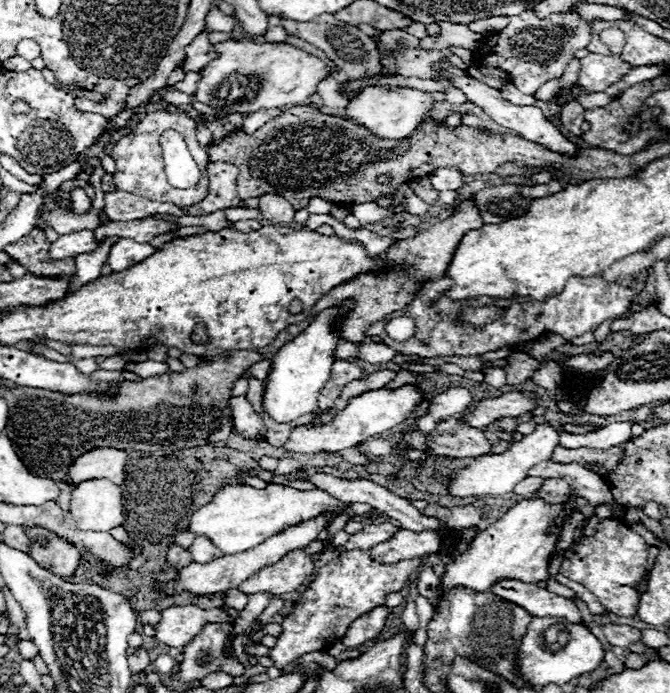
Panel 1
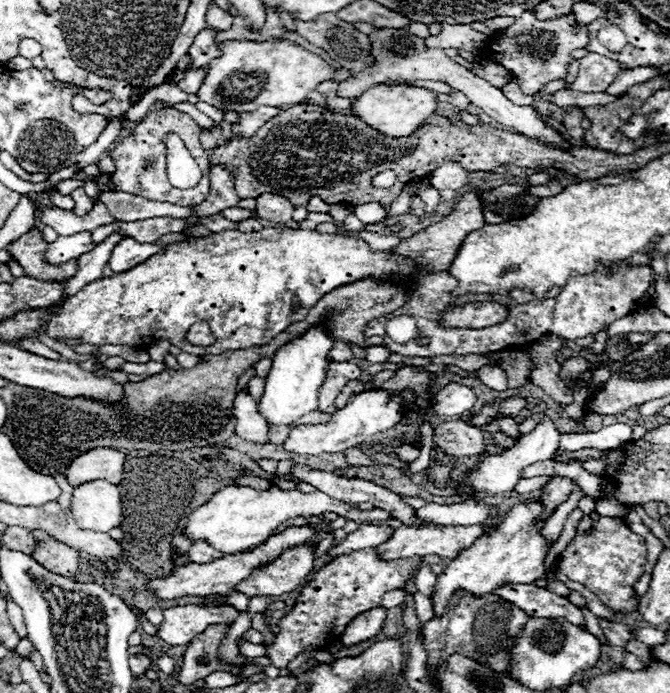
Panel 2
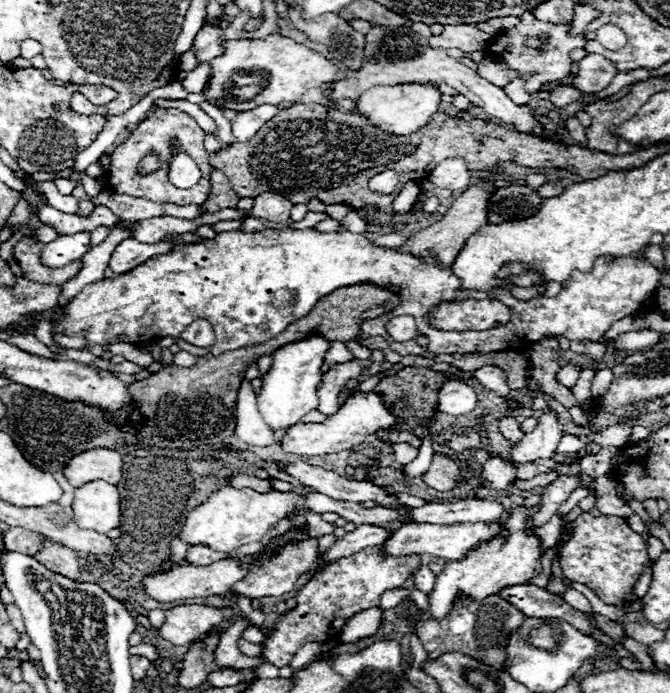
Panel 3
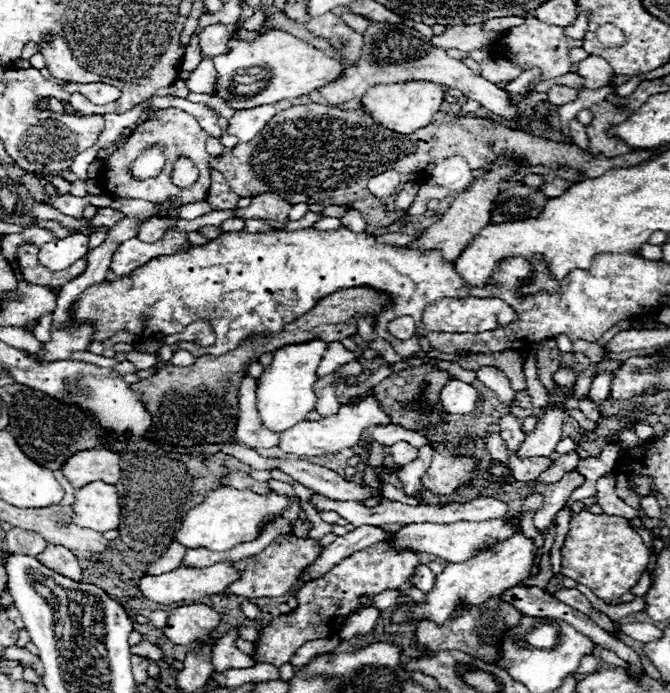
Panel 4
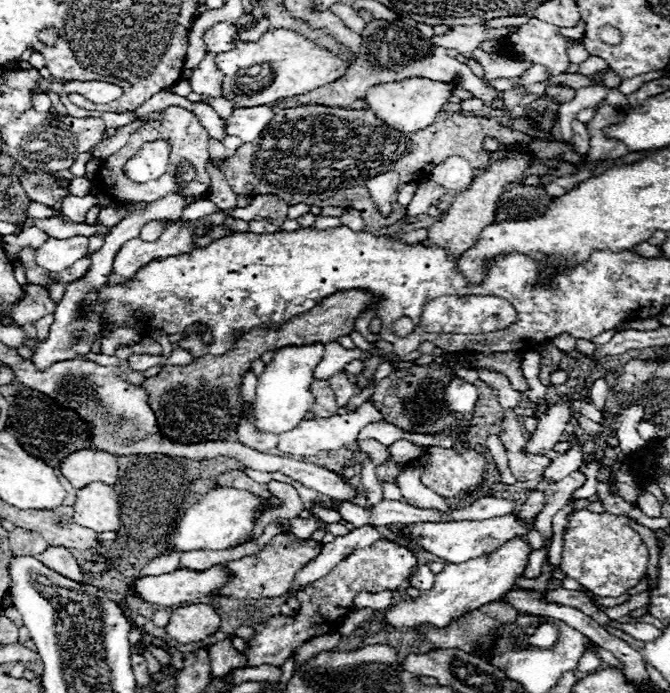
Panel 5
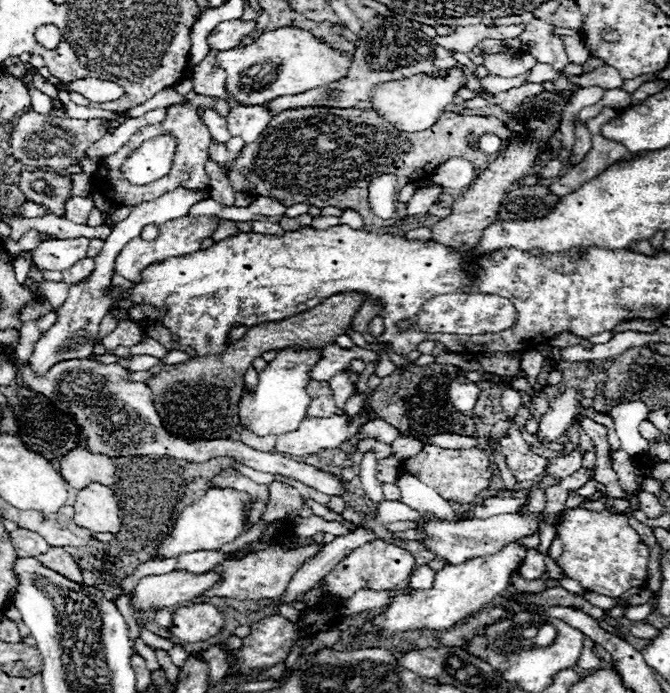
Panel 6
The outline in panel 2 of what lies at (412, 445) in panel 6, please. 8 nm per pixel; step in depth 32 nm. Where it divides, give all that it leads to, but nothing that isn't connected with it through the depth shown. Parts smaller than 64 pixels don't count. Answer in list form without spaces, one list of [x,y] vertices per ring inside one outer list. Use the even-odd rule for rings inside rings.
[[[400,444],[400,446],[396,448],[396,456],[398,456],[400,460],[404,460],[404,462],[414,462],[414,460],[420,456],[420,450],[414,448],[414,446],[410,446],[410,444]]]

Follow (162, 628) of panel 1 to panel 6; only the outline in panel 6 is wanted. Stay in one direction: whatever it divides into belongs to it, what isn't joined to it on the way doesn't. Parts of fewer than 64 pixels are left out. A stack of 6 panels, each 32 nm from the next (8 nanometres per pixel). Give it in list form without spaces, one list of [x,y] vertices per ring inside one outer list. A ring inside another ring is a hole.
[[[212,604],[182,606],[172,612],[170,636],[180,644],[192,644],[216,636],[224,624],[222,612]]]

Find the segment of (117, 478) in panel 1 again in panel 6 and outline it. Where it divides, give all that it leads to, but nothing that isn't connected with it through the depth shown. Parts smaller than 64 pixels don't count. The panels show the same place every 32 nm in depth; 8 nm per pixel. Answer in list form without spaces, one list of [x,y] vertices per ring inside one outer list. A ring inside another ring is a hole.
[[[76,450],[76,452],[68,452],[68,456],[60,460],[60,474],[76,490],[84,488],[90,482],[100,482],[110,486],[116,480],[116,466],[114,466],[114,458],[106,454]]]

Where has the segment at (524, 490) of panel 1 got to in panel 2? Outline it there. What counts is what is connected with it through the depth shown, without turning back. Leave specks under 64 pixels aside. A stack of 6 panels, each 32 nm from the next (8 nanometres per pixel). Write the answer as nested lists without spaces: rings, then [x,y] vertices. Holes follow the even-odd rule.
[[[540,476],[540,478],[532,478],[532,480],[528,480],[528,478],[524,478],[524,480],[520,480],[520,484],[516,484],[516,492],[518,494],[530,494],[530,492],[534,492],[534,490],[538,490],[538,488],[542,488],[548,480],[552,480],[552,478],[546,478],[546,476]]]

